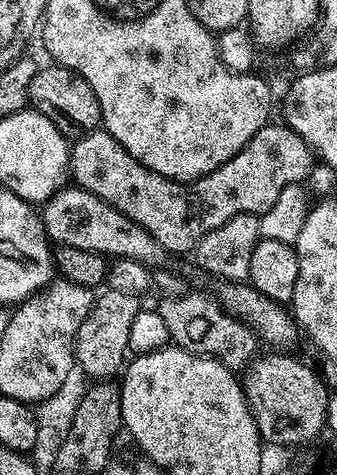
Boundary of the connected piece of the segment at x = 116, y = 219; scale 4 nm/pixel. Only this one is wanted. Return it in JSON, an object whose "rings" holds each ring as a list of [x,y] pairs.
{"rings":[[[65,187],[55,193],[49,201],[43,202],[42,220],[49,242],[57,246],[69,245],[82,251],[94,251],[108,259],[134,259],[149,271],[165,268],[169,264],[168,248],[158,243],[158,239],[154,239],[148,229],[134,223],[129,217],[122,215],[122,211],[85,189]]]}

